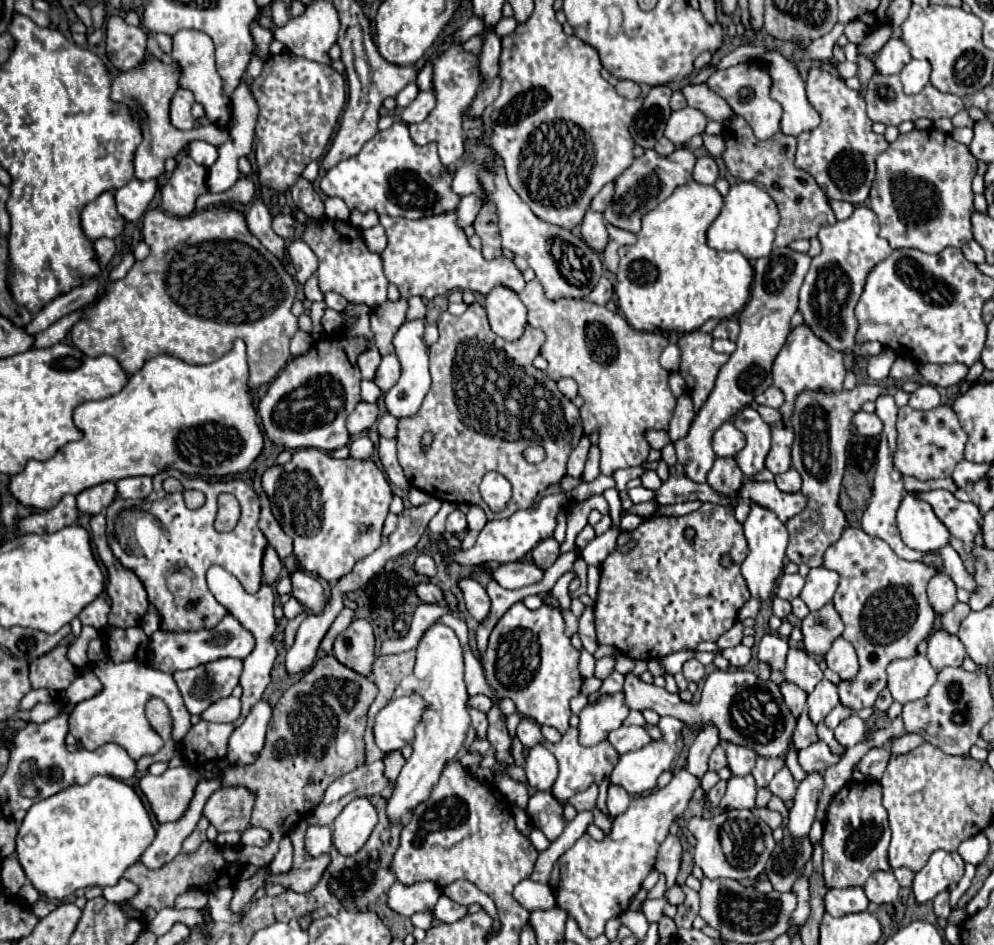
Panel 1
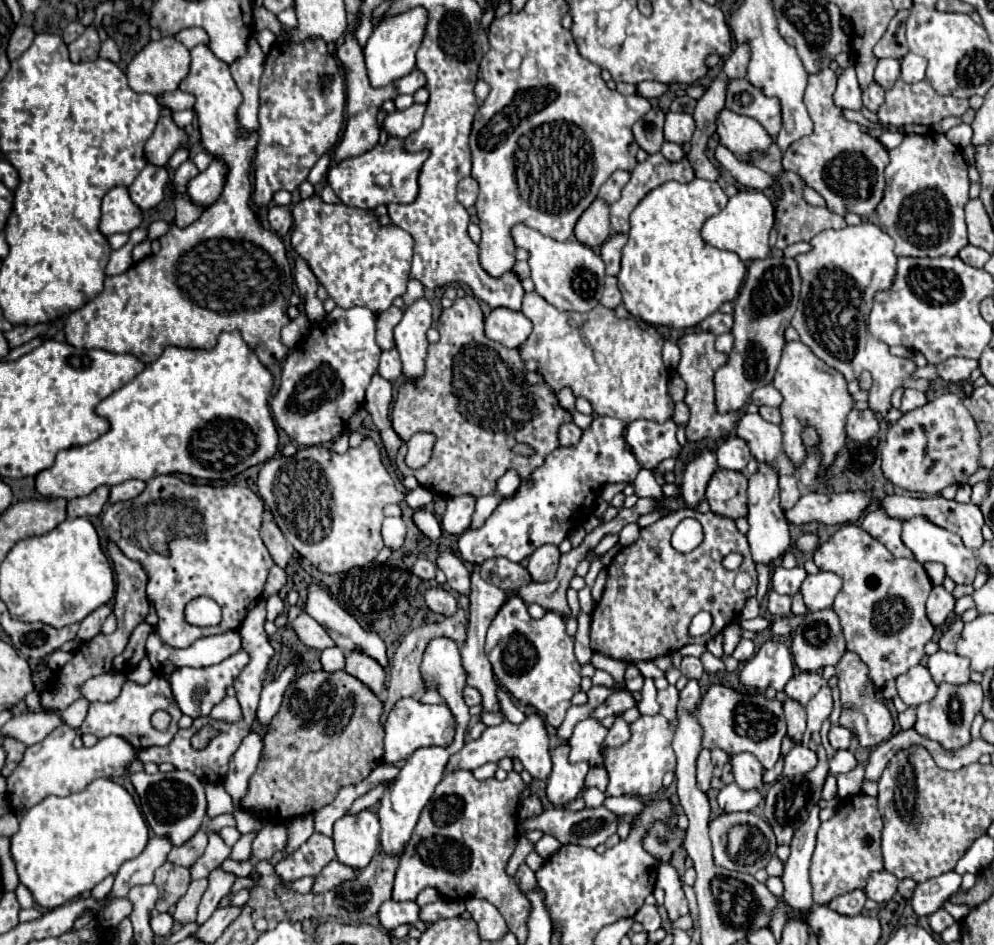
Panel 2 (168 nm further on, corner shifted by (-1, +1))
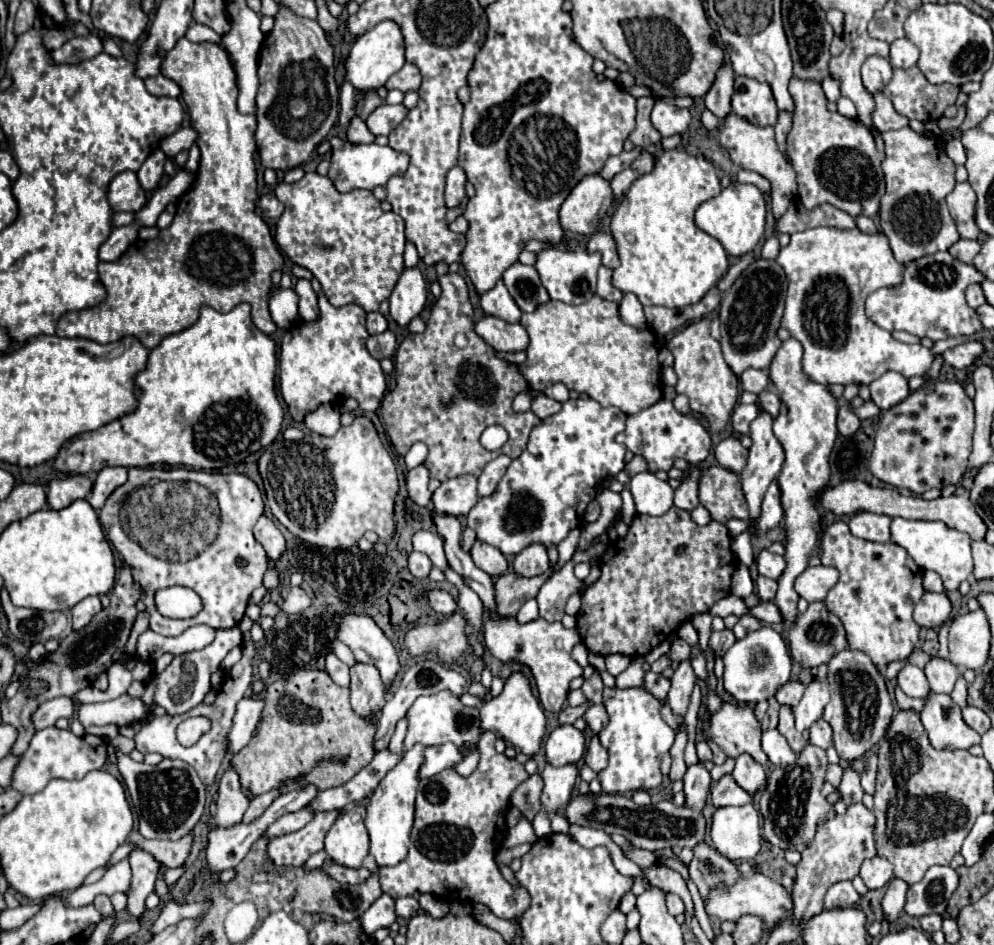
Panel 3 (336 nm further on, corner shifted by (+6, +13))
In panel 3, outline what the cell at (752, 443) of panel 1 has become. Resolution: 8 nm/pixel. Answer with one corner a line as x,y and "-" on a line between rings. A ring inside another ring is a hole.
736,404
734,412
732,412
732,428
738,434
748,434
748,426
750,422
758,416
758,406
756,404

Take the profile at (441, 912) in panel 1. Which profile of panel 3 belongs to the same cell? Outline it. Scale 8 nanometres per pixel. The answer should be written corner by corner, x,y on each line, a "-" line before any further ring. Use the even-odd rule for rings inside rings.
412,896
396,900
396,914
398,914
400,918
404,918
404,920
412,918
412,916
414,916
418,910
420,910
420,906
418,906
418,900
414,900

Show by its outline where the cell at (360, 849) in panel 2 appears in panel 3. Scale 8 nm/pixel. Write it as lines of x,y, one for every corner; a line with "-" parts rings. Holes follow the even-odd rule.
346,810
346,814
338,818
326,834
324,850
336,864
346,868
360,868
368,854
368,846
370,840
362,814
358,810

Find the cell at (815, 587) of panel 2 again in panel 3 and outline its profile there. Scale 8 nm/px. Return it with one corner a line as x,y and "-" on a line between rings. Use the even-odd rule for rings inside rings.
808,566
796,578
796,592
808,602
820,602
828,594
828,590
836,584
838,572
828,566

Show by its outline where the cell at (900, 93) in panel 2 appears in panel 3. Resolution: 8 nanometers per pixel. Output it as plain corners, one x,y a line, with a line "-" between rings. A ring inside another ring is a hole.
912,66
912,68
896,68
894,70
894,76
892,80
886,84
884,88
884,94
892,100
894,108
898,114
910,118
910,120
920,120
920,122
928,122
928,120
938,120
942,118
944,110
948,106
952,106
956,102
956,96
958,96
960,88
958,86
952,86
952,84
930,84
926,80
926,76
920,72
918,66

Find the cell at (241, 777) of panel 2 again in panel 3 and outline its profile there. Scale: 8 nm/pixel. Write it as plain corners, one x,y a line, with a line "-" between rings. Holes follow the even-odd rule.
232,768
224,772
218,782
218,800
216,814
208,816
208,828
232,828
242,822
242,816
250,800
240,790
240,780

